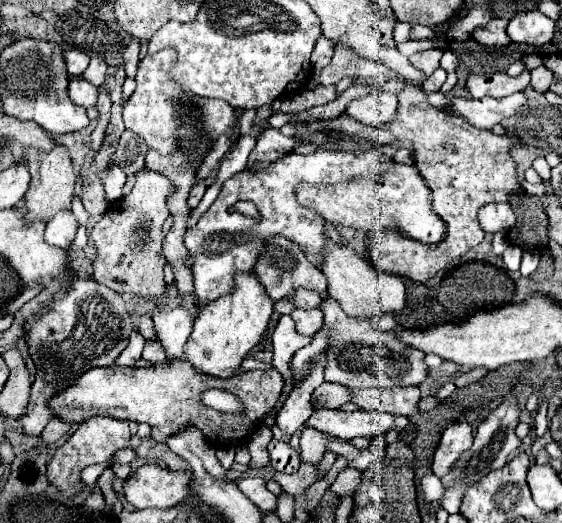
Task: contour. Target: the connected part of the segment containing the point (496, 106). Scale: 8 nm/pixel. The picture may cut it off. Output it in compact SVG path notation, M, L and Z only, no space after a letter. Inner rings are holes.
M522 92L510 94L506 98L482 98L482 100L466 100L466 98L450 98L452 112L466 118L470 124L482 130L492 130L504 118L518 114L526 106L526 96Z

